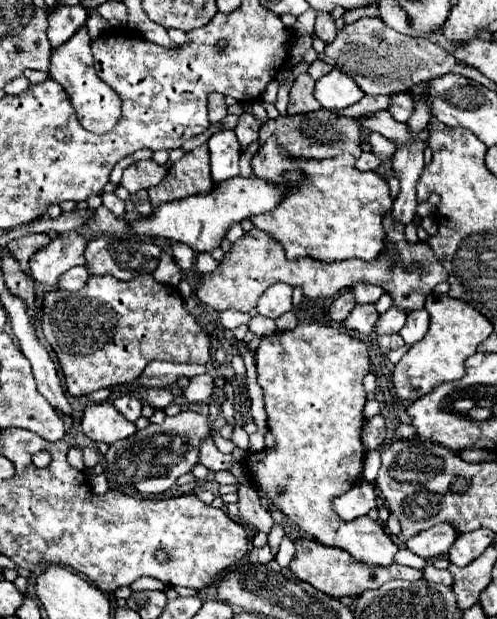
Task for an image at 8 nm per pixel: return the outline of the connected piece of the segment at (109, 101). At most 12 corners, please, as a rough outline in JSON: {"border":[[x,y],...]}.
{"border":[[87,27],[51,51],[49,77],[79,125],[103,135],[121,99],[97,77]]}

